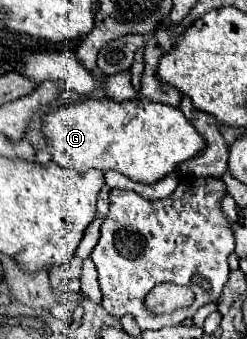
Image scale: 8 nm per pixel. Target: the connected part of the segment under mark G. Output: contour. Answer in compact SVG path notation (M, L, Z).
M85 98L75 104L57 106L43 116L41 132L53 162L75 170L117 170L143 184L155 184L173 172L179 162L193 158L205 146L179 108L143 98L125 102Z

